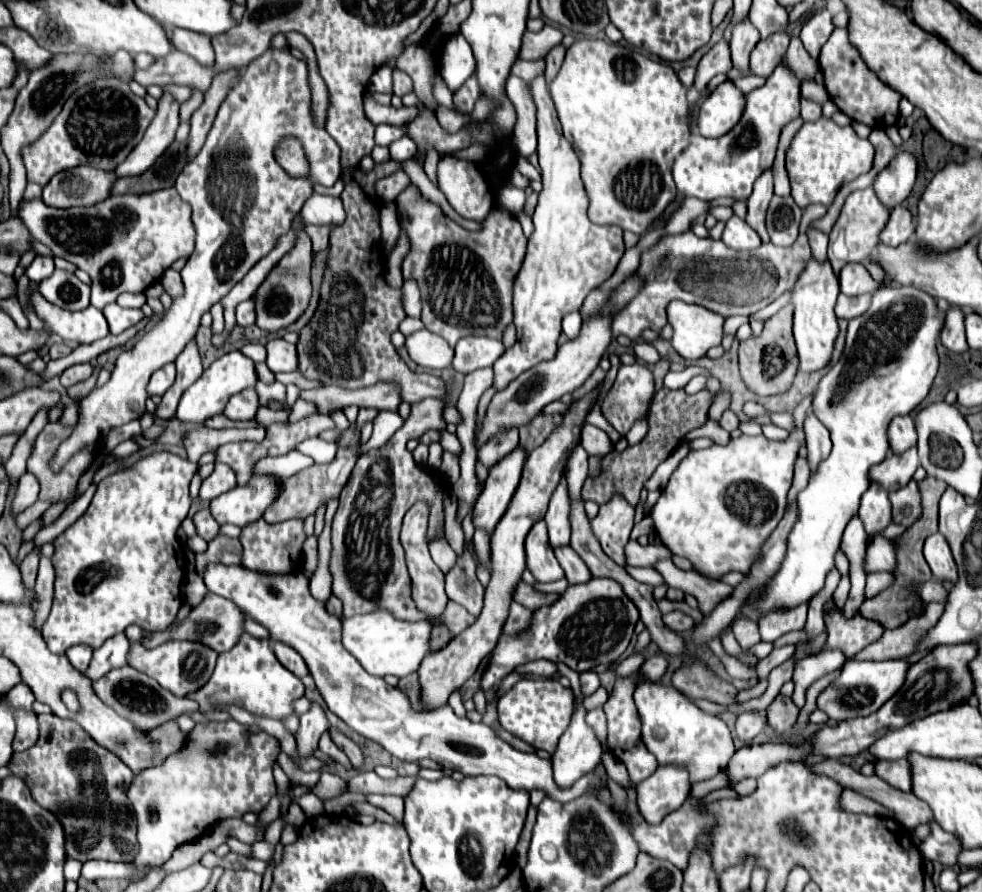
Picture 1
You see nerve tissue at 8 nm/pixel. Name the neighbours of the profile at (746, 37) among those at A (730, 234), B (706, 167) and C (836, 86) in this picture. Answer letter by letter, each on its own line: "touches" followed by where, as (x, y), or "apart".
A: apart
B: apart
C: apart

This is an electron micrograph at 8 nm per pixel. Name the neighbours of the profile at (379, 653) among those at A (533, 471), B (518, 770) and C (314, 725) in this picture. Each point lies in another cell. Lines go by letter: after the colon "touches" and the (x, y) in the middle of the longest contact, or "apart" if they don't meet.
A: touches (421, 661)
B: touches (353, 655)
C: apart

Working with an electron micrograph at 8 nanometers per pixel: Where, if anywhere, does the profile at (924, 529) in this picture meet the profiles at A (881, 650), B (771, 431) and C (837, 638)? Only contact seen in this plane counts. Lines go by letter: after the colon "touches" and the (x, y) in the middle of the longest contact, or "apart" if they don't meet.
A: touches (909, 619)
B: apart
C: touches (871, 619)

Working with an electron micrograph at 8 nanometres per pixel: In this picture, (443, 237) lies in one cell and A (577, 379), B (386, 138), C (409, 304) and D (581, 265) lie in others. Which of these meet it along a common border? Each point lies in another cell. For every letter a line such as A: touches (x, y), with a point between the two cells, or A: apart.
A: apart
B: apart
C: touches (419, 294)
D: touches (513, 281)

